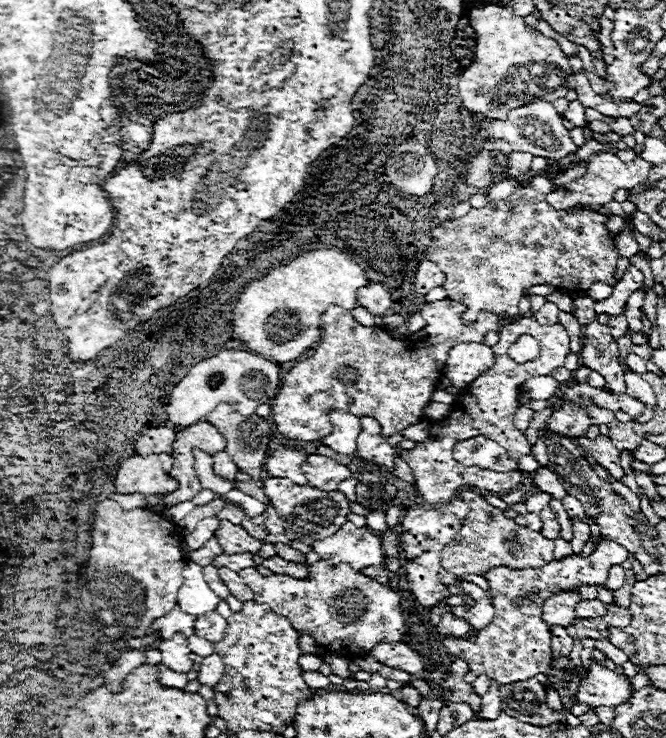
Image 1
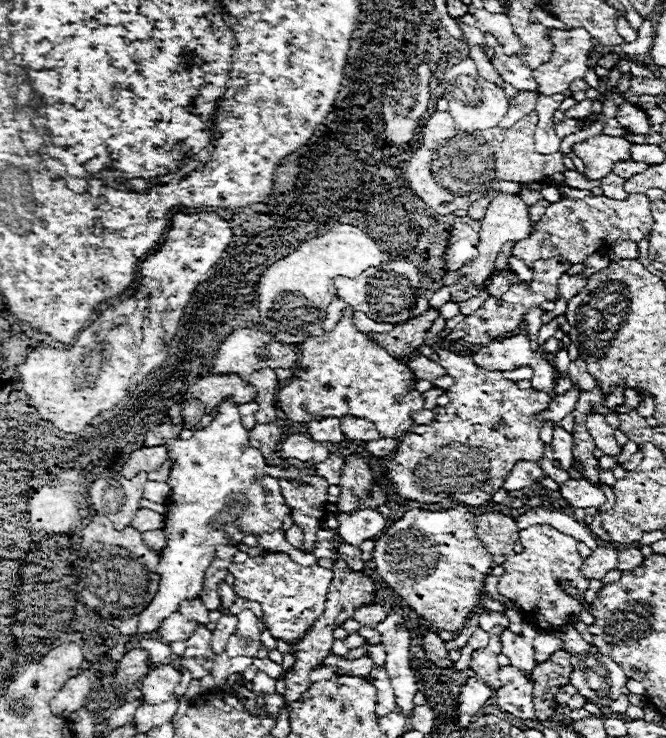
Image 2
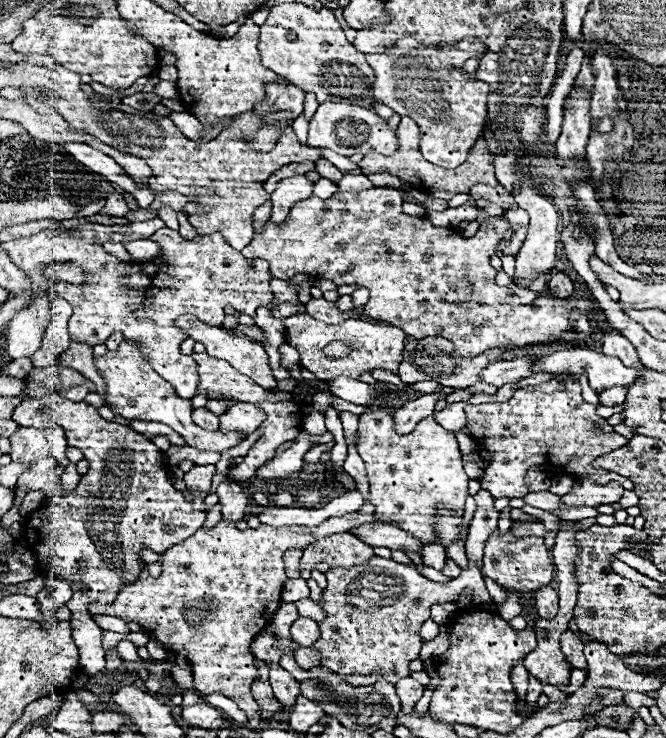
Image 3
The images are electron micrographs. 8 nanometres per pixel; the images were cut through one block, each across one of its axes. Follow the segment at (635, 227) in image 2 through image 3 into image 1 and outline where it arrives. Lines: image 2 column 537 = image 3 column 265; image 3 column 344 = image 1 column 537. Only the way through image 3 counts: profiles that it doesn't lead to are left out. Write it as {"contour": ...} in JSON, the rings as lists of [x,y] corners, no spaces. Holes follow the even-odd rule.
{"contour":[[[520,188],[506,200],[490,202],[484,208],[472,208],[462,218],[442,222],[432,230],[426,256],[446,274],[442,288],[448,292],[448,298],[464,302],[476,312],[488,310],[500,320],[516,320],[520,314],[518,302],[530,286],[551,284],[566,291],[586,292],[594,282],[606,282],[610,286],[616,284],[614,272],[618,250],[614,246],[614,238],[604,226],[606,220],[608,216],[594,210],[578,210],[574,214],[556,210],[546,204],[544,194],[532,188]]]}

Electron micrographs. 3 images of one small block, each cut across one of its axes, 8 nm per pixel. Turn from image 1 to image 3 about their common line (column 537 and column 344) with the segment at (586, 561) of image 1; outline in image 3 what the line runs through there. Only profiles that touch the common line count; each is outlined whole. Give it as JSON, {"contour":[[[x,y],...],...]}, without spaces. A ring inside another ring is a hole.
{"contour":[[[480,490],[474,498],[478,508],[466,538],[468,566],[456,580],[436,584],[418,574],[414,568],[380,556],[374,556],[364,566],[330,568],[326,572],[328,586],[320,596],[326,618],[318,624],[320,638],[314,642],[314,650],[318,650],[320,654],[320,666],[344,676],[368,676],[376,672],[386,682],[396,684],[400,678],[410,674],[408,664],[420,654],[420,628],[430,618],[432,604],[456,602],[458,596],[466,590],[472,590],[474,604],[486,606],[492,602],[482,580],[480,562],[484,542],[496,530],[500,512],[494,510],[494,500],[488,490]]]}

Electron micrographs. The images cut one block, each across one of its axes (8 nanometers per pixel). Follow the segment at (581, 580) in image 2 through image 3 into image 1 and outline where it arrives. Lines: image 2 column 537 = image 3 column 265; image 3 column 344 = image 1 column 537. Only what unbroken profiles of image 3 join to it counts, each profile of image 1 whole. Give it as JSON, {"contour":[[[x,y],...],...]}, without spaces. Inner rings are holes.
{"contour":[[[526,512],[524,516],[518,514],[518,516],[514,518],[514,522],[516,522],[516,524],[522,524],[522,526],[528,526],[530,530],[542,530],[542,520],[540,520],[540,516],[534,514],[534,512]]]}

